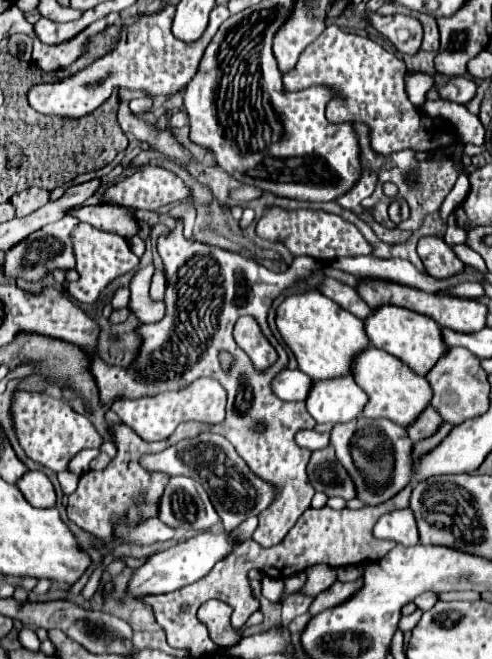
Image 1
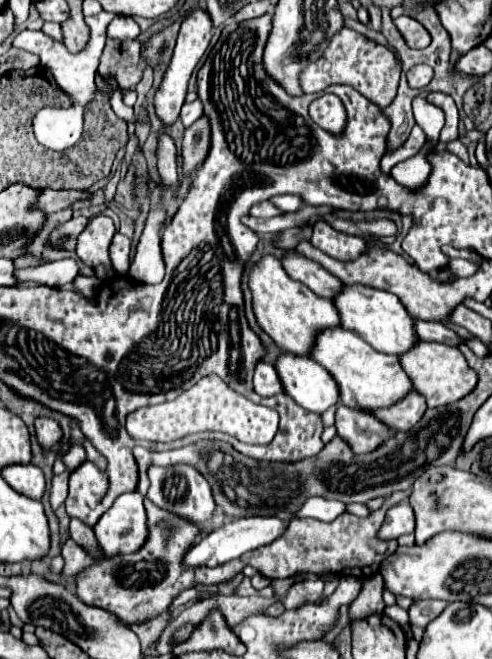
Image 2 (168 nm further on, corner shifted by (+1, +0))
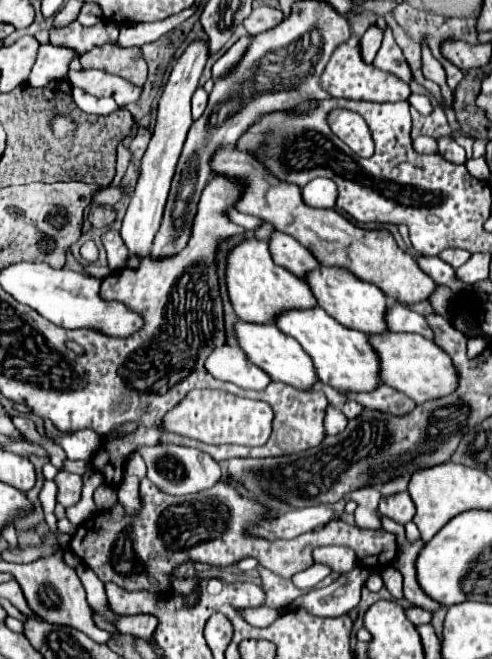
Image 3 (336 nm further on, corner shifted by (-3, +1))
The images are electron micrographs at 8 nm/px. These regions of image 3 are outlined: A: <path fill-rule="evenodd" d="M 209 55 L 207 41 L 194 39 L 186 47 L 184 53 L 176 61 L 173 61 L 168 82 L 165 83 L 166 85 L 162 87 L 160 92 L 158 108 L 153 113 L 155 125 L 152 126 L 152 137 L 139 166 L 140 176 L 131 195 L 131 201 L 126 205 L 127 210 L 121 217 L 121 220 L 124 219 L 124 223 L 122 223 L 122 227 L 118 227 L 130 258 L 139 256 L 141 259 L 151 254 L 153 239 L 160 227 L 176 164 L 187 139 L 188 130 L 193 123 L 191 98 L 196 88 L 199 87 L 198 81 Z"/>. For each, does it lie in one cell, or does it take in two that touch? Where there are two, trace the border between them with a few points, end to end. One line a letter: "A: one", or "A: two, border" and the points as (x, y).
A: one

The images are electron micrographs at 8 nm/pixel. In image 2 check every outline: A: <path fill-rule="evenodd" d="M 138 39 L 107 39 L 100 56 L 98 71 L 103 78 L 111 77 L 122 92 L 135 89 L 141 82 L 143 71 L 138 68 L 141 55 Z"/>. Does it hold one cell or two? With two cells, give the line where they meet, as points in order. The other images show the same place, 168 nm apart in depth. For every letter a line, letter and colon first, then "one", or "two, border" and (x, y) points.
A: one

